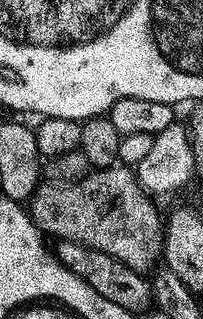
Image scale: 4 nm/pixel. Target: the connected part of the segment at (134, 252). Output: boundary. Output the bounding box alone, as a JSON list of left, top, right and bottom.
[30,167,164,275]

